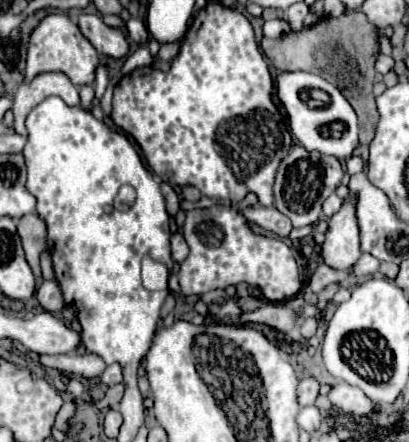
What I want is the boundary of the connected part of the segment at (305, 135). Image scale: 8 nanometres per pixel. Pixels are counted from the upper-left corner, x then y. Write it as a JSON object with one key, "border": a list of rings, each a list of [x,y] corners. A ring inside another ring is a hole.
{"border":[[[280,71],[276,75],[276,95],[284,105],[290,133],[298,139],[298,143],[306,151],[320,151],[324,155],[334,155],[338,159],[346,159],[358,147],[358,119],[352,105],[344,99],[336,85],[330,81],[312,75],[312,73],[296,73],[296,71]],[[322,95],[326,95],[326,99]],[[326,127],[326,131],[324,131]]]}

